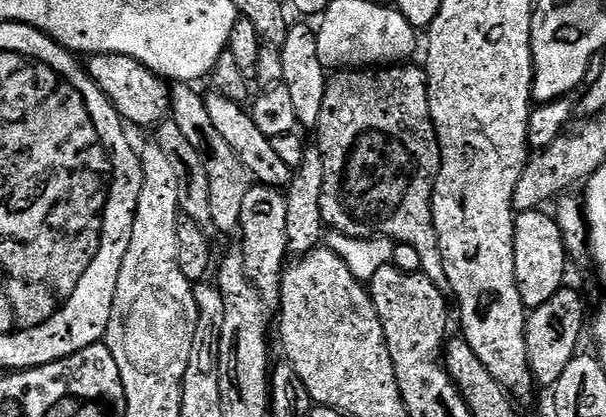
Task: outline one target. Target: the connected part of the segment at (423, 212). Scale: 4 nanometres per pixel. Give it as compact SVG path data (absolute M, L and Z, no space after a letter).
M395 65L390 69L367 69L362 73L335 73L328 78L327 88L325 89L325 97L321 101L321 109L317 116L317 124L319 123L319 131L317 130L317 138L319 141L319 180L317 181L317 203L319 205L319 221L322 230L327 233L334 232L336 229L345 229L348 227L348 232L357 233L353 231L379 231L379 235L385 242L391 243L392 248L399 246L412 246L413 249L417 249L417 254L421 267L418 274L421 276L422 282L432 285L447 285L449 284L449 273L445 273L443 268L443 262L439 256L439 250L437 249L437 237L435 236L435 214L433 213L433 201L431 200L431 194L433 193L433 177L435 176L435 166L439 160L439 134L437 133L437 125L435 124L435 118L433 117L433 109L429 105L429 93L427 92L427 76L422 70L419 71L415 65Z

